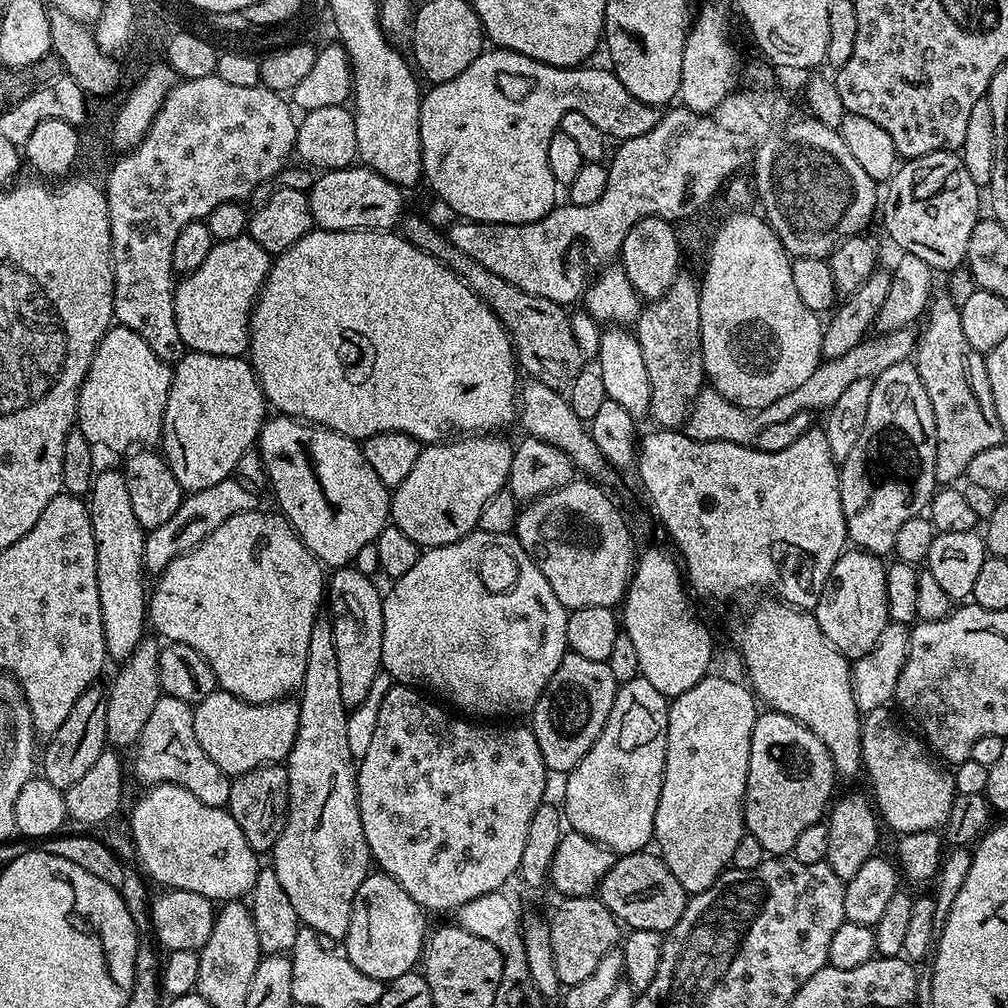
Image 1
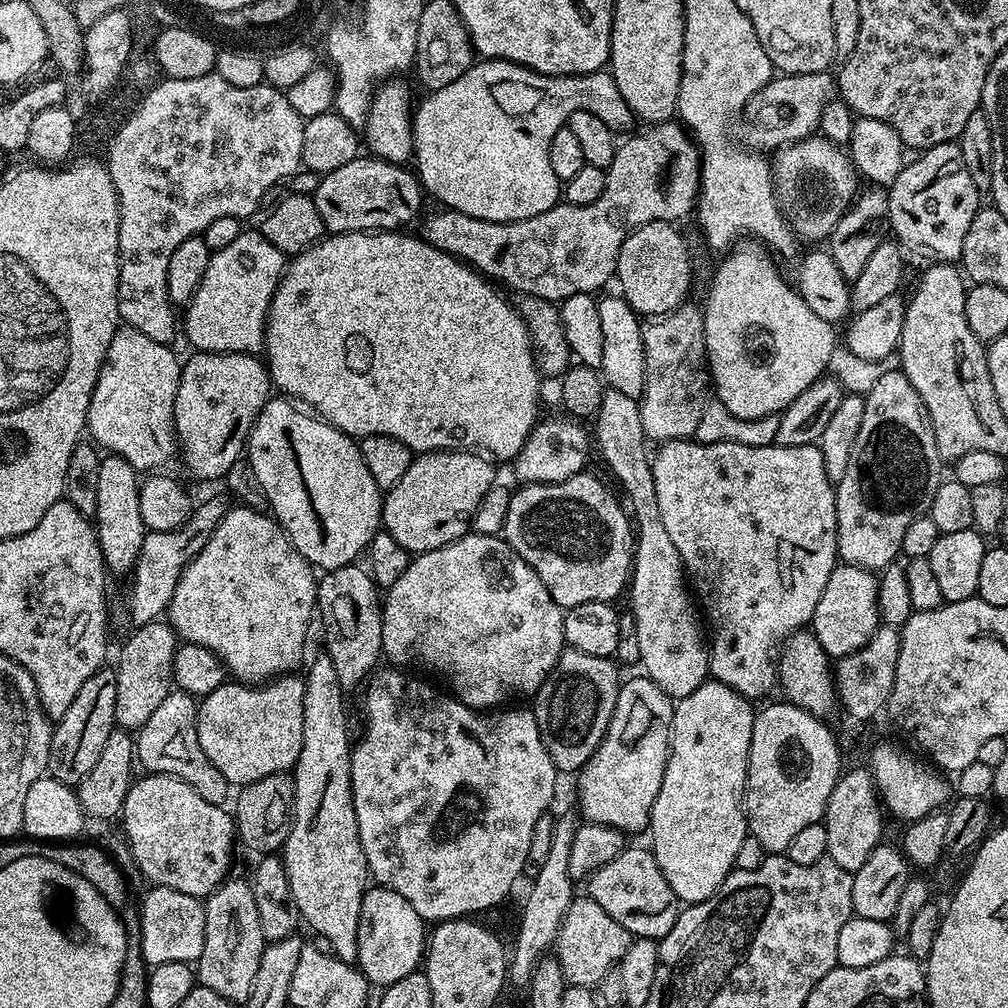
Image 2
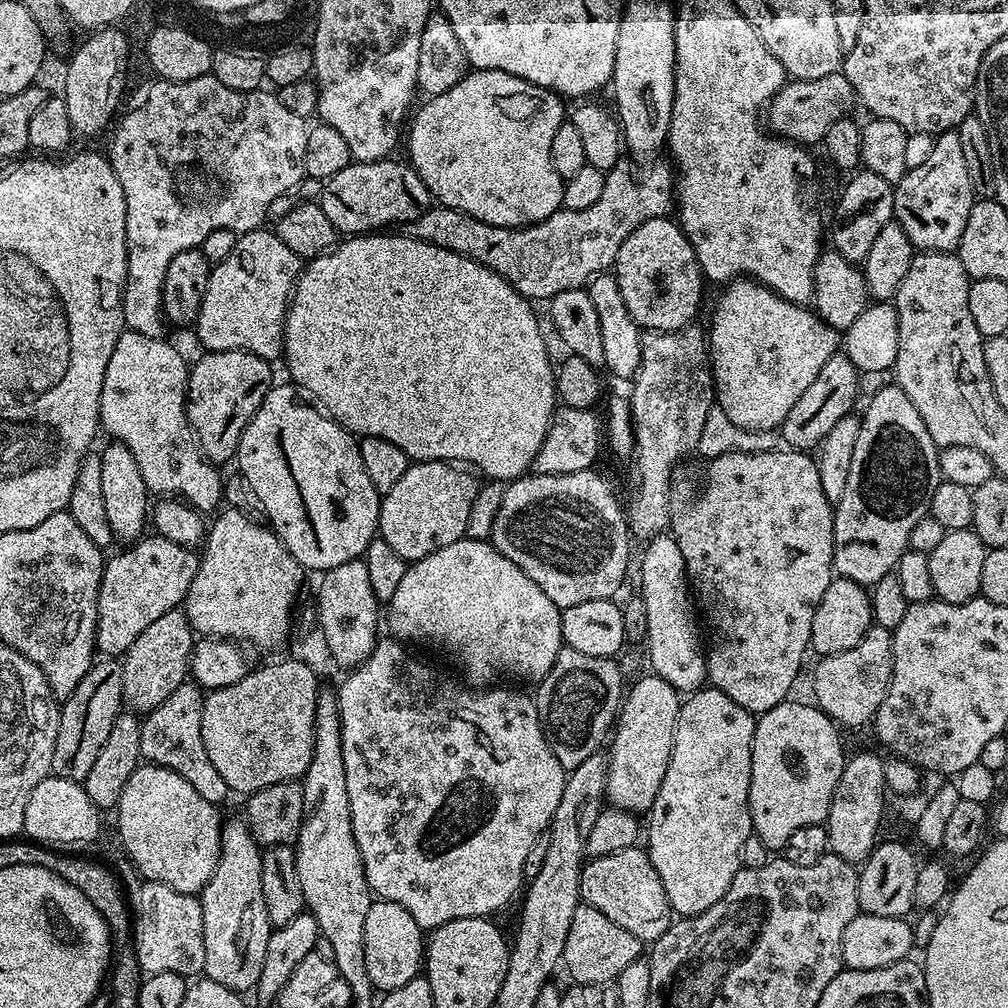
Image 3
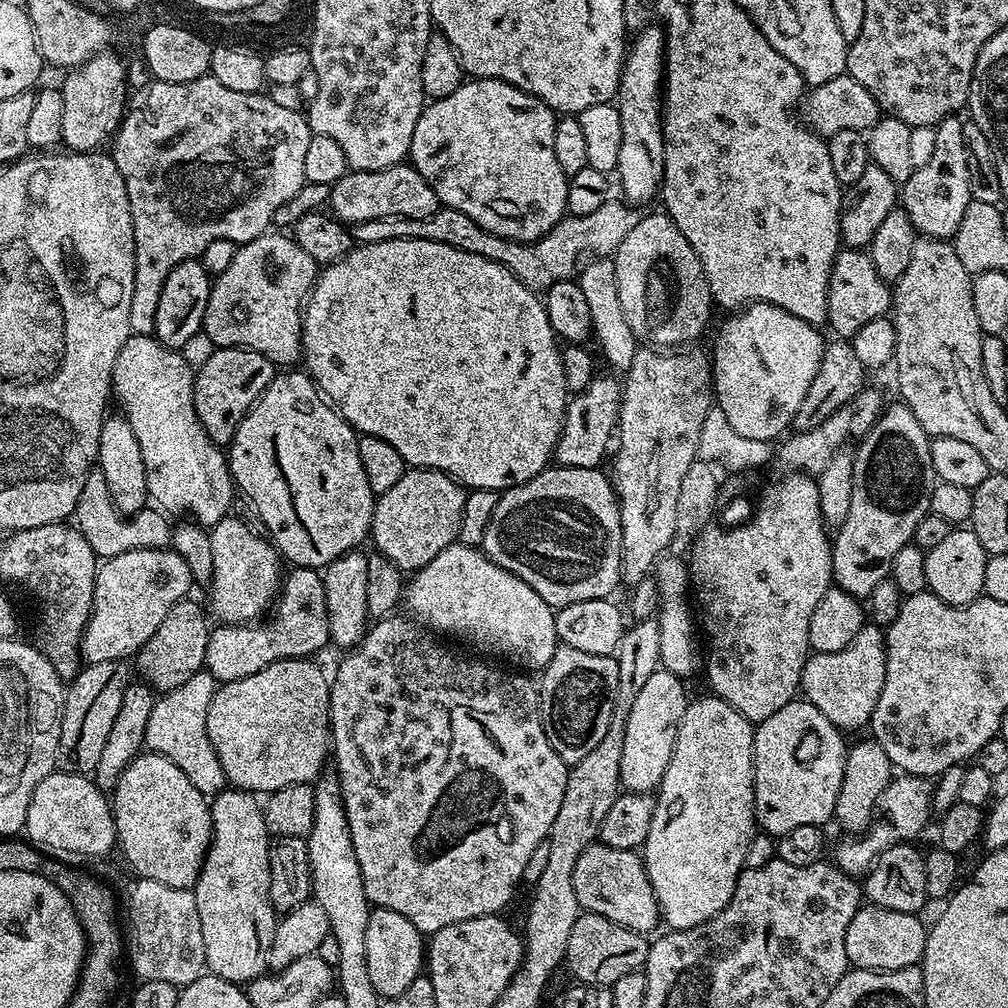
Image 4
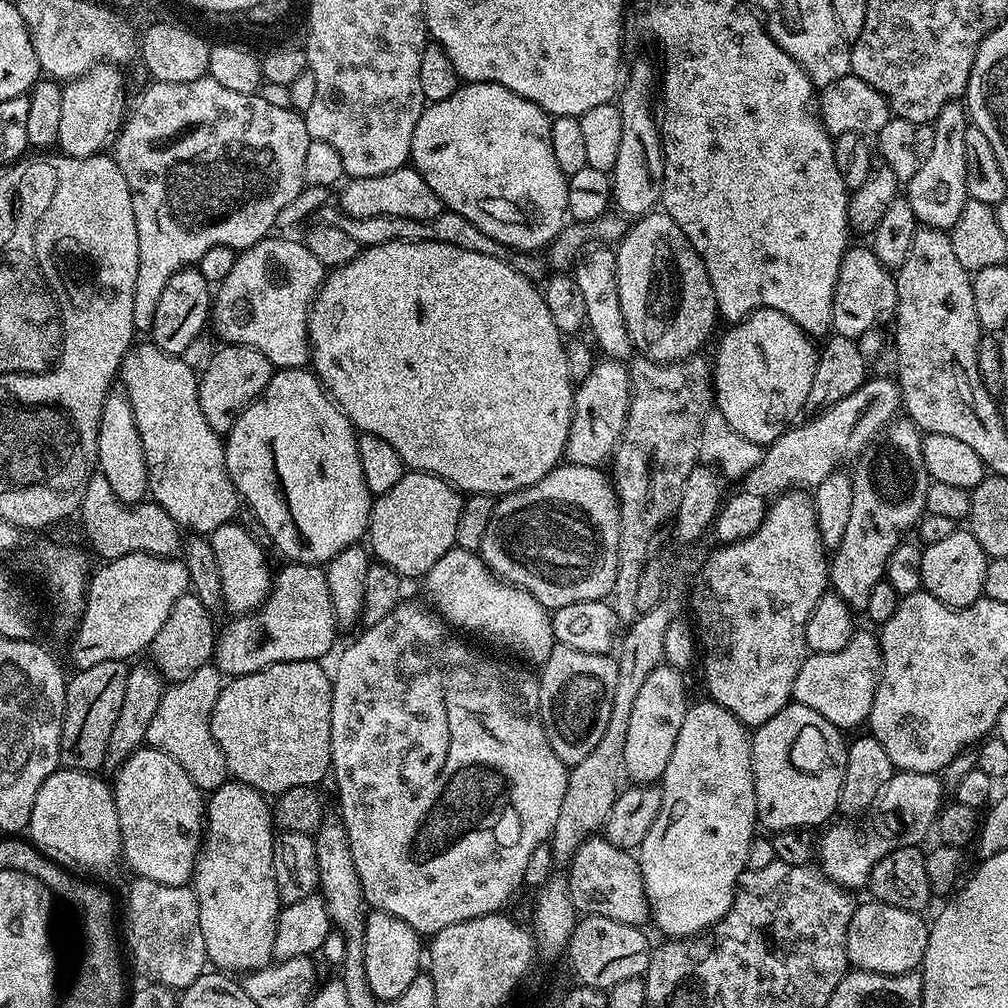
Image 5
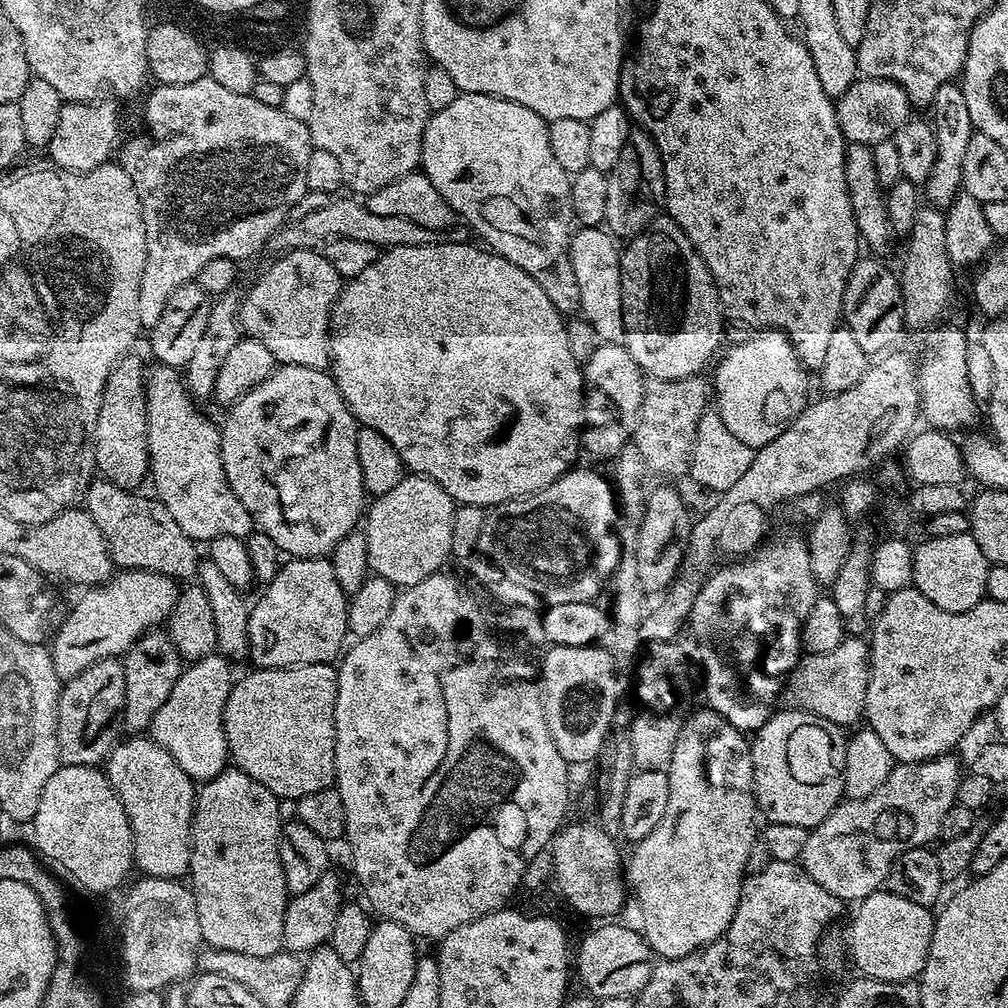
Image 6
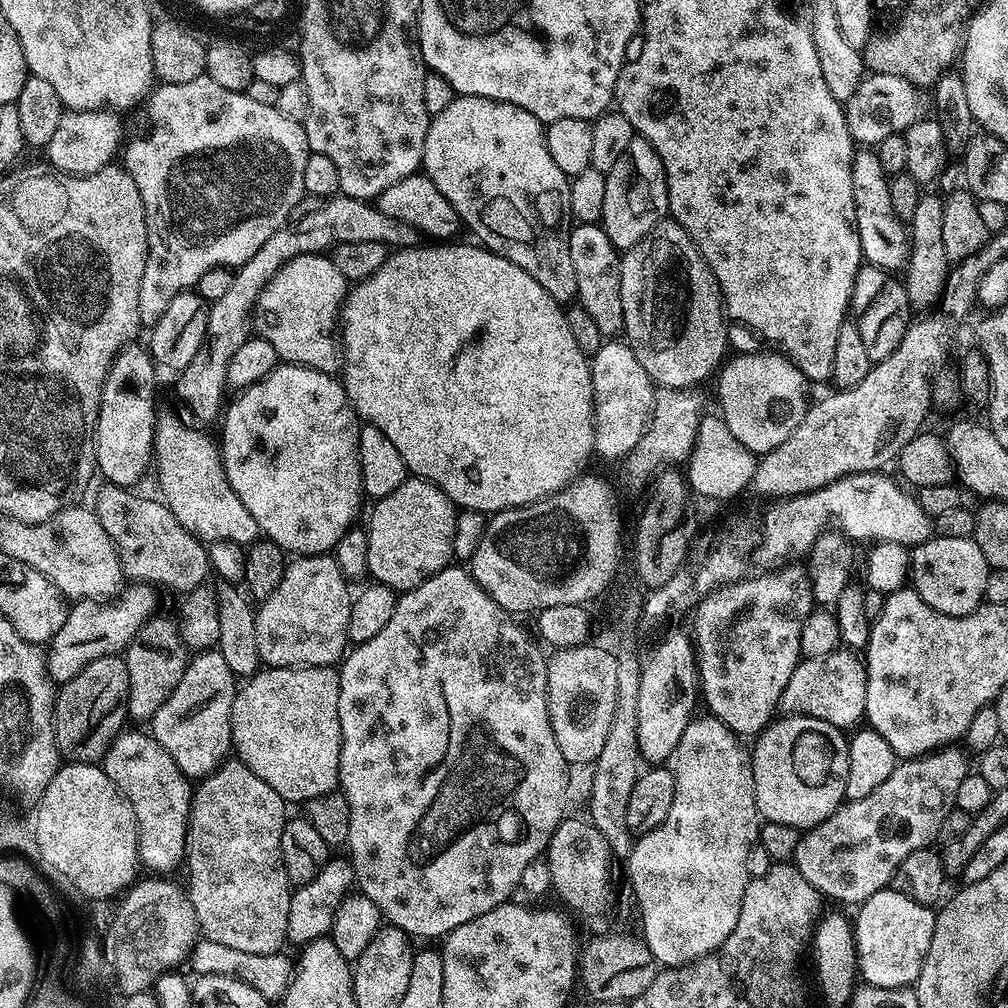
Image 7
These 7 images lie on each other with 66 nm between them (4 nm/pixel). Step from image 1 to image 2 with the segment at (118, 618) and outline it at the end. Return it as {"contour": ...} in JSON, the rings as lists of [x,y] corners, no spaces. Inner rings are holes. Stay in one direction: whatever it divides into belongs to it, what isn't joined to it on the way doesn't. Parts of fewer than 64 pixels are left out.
{"contour":[[[105,455],[98,466],[98,510],[94,517],[96,537],[104,555],[104,566],[109,573],[131,573],[136,555],[142,550],[146,529],[142,510],[138,507],[140,486],[138,473],[120,456]]]}

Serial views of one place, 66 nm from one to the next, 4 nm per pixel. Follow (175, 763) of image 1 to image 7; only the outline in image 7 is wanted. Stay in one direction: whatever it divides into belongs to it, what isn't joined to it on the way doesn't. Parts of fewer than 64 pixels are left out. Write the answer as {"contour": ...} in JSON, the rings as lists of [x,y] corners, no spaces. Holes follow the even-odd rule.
{"contour":[[[200,650],[189,659],[182,682],[162,702],[150,721],[151,735],[174,758],[189,778],[203,778],[224,763],[232,748],[232,707],[236,701],[238,677],[226,666],[219,650]]]}

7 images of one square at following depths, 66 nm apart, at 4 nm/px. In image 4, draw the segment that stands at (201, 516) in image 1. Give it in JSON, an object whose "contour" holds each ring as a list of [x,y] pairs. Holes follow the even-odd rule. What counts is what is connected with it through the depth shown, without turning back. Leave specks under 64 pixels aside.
{"contour":[[[171,547],[139,548],[104,560],[96,569],[92,613],[84,628],[84,637],[80,643],[81,661],[85,665],[89,665],[115,660],[124,662],[135,657],[136,653],[140,651],[140,647],[150,638],[150,634],[154,634],[154,630],[158,630],[162,618],[166,618],[166,614],[170,614],[170,606],[185,599],[191,593],[188,591],[193,591],[193,588],[190,566],[186,566],[183,558],[173,552]]]}

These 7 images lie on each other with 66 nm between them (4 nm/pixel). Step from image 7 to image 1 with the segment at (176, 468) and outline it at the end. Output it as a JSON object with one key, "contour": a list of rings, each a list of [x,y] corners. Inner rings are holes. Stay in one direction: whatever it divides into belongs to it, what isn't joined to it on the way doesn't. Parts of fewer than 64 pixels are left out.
{"contour":[[[109,328],[100,339],[80,387],[76,407],[78,430],[93,446],[101,444],[112,452],[127,453],[137,446],[159,445],[164,435],[164,411],[172,370],[173,365],[160,360],[134,330]]]}

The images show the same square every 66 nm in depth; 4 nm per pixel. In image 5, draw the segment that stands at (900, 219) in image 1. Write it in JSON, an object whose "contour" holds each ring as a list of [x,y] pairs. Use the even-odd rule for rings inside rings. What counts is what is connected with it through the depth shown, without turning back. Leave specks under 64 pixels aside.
{"contour":[[[951,102],[938,110],[930,131],[933,132],[932,148],[927,156],[921,161],[919,170],[915,172],[914,178],[907,181],[906,197],[919,223],[932,228],[943,228],[950,230],[958,220],[962,212],[962,206],[968,199],[968,191],[965,188],[966,182],[966,130],[970,127],[968,109],[963,103]]]}

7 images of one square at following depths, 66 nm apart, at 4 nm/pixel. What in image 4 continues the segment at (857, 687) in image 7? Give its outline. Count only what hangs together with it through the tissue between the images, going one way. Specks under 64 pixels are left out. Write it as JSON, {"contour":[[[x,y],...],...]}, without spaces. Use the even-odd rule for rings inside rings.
{"contour":[[[868,622],[858,630],[854,642],[837,652],[817,652],[809,655],[804,663],[802,678],[800,679],[799,691],[807,700],[837,728],[847,730],[851,724],[867,725],[872,718],[872,711],[882,694],[882,682],[886,682],[886,650],[884,649],[885,629],[879,628],[877,624]]]}

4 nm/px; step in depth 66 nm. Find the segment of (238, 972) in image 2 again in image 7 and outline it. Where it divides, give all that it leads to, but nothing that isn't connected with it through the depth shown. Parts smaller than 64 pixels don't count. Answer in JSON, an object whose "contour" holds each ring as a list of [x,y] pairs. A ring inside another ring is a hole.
{"contour":[[[238,758],[225,759],[220,767],[215,768],[210,775],[203,777],[195,785],[192,793],[192,809],[188,812],[188,833],[184,843],[186,868],[188,864],[188,885],[186,885],[186,891],[188,901],[194,906],[194,914],[196,915],[199,931],[207,939],[214,942],[222,942],[222,946],[230,946],[234,950],[242,950],[245,954],[274,954],[285,947],[283,944],[286,944],[288,940],[290,898],[294,891],[294,885],[288,881],[286,866],[282,858],[282,830],[286,819],[284,808],[286,808],[286,801],[277,792],[270,790],[270,786],[266,786],[266,782],[262,782],[262,778],[258,778],[258,774],[254,774],[254,770],[250,770]]]}

